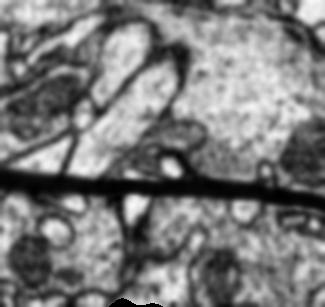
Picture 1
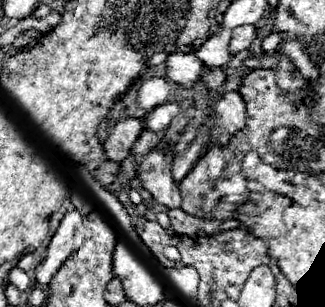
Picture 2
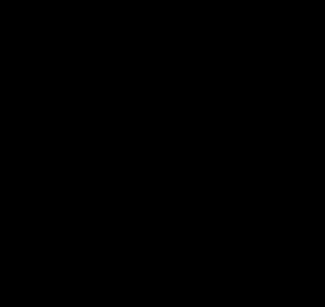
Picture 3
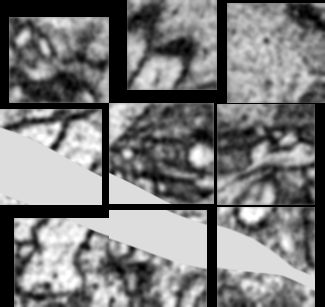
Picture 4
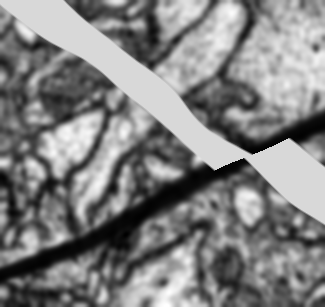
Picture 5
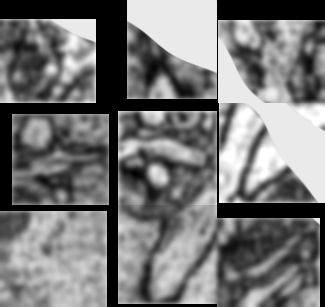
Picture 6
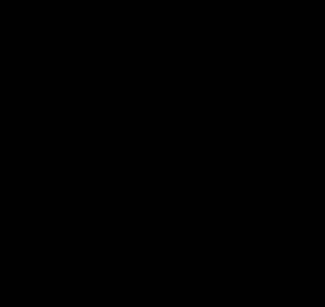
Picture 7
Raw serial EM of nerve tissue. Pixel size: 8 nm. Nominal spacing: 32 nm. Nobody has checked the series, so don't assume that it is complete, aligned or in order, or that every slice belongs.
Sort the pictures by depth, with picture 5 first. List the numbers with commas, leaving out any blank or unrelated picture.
5, 6, 1, 4, 2

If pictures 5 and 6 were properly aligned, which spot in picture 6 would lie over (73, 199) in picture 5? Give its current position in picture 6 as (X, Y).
(284, 95)

